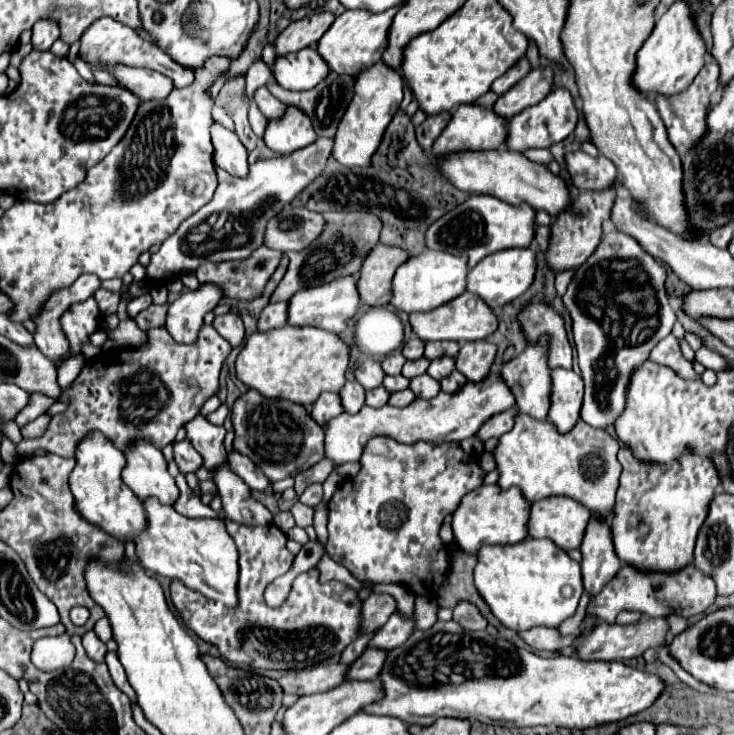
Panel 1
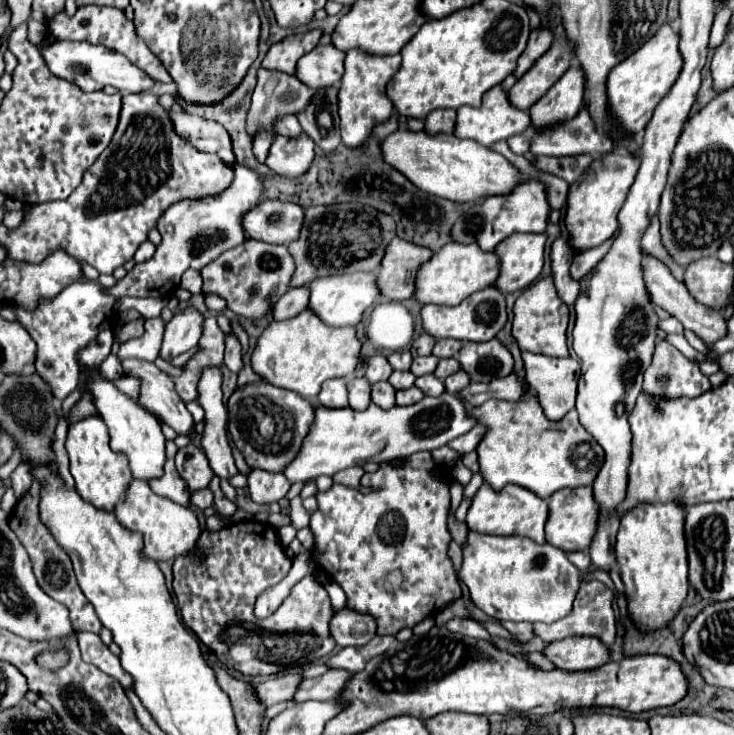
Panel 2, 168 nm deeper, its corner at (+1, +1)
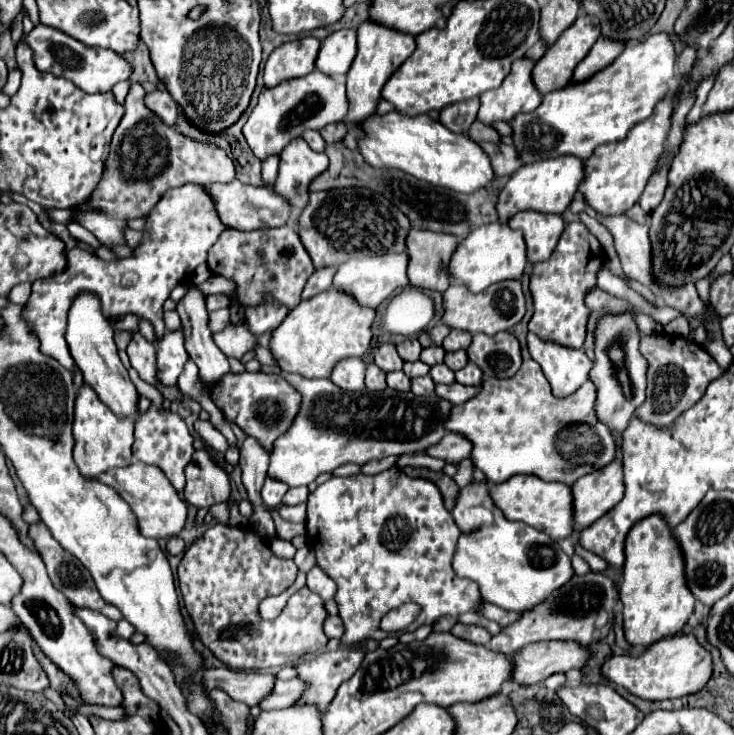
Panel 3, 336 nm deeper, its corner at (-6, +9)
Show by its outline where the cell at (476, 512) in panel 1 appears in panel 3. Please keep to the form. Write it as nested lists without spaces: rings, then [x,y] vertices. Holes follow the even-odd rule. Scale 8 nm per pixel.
[[[516,474],[508,482],[494,484],[490,488],[492,500],[504,512],[508,520],[526,522],[528,526],[548,534],[552,540],[566,538],[574,532],[574,504],[572,504],[572,490],[562,482],[546,482],[534,474]]]

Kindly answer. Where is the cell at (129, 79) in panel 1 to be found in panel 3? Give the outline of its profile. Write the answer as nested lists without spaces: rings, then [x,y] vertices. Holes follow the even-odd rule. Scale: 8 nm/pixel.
[[[44,24],[34,26],[26,36],[22,36],[22,42],[26,42],[30,46],[30,50],[34,54],[32,56],[34,66],[40,72],[48,72],[58,78],[66,78],[84,92],[110,92],[114,84],[128,80],[128,76],[132,72],[130,64],[122,56],[112,54],[112,50],[88,48],[82,42],[66,36],[64,32],[60,32],[56,28],[48,28]]]

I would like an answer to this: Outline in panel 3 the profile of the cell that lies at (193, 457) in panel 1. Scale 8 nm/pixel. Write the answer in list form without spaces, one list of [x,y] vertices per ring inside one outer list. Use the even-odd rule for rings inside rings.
[[[196,450],[192,462],[186,466],[186,502],[196,508],[210,508],[214,504],[228,502],[230,492],[228,474],[210,460],[206,450]]]

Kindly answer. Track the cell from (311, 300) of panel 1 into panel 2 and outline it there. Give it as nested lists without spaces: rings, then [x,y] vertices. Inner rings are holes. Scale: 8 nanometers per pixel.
[[[339,274],[329,278],[317,278],[309,284],[309,308],[329,326],[357,326],[363,312],[377,300],[379,290],[375,284],[375,274]]]

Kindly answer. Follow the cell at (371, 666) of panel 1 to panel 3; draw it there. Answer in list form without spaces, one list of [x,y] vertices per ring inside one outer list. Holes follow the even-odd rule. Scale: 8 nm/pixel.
[[[292,678],[288,682],[278,680],[276,686],[272,688],[272,692],[258,706],[260,706],[260,710],[288,708],[288,706],[296,704],[296,700],[300,698],[302,692],[304,692],[304,682],[300,682],[298,678]]]

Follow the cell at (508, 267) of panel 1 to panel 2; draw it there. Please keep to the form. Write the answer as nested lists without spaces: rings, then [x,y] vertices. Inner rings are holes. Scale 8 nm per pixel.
[[[513,234],[499,242],[495,254],[501,268],[493,288],[509,294],[531,286],[543,268],[545,240],[545,234]]]

